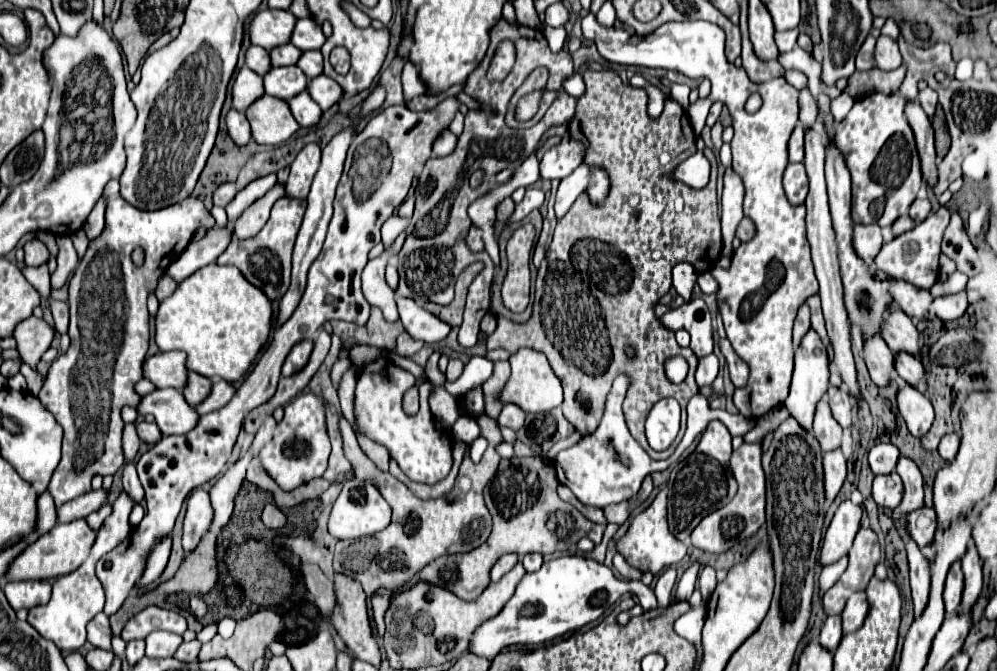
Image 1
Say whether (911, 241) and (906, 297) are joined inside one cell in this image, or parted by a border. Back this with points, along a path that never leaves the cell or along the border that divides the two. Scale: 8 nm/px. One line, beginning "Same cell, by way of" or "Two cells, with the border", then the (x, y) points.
Two cells, with the border (889, 279), (903, 280), (912, 283), (913, 285), (916, 285), (918, 288), (930, 290)

